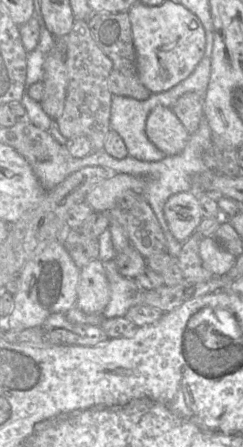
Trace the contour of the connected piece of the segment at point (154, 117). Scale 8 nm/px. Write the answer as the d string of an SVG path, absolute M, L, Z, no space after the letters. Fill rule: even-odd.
M153 108L145 122L148 139L166 156L176 155L185 148L190 134L171 108Z

